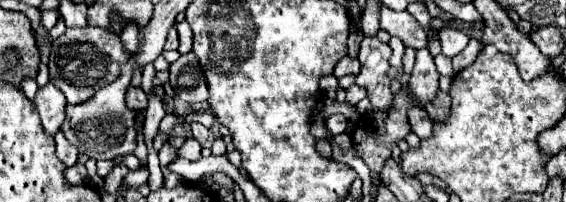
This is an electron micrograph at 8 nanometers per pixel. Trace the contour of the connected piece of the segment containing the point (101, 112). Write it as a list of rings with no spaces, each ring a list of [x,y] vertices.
[[[132,59],[122,69],[122,77],[116,83],[106,85],[84,105],[68,105],[66,119],[62,123],[64,137],[80,151],[92,159],[114,159],[116,155],[130,155],[136,149],[136,131],[134,131],[134,113],[124,105],[124,93],[132,79]]]

